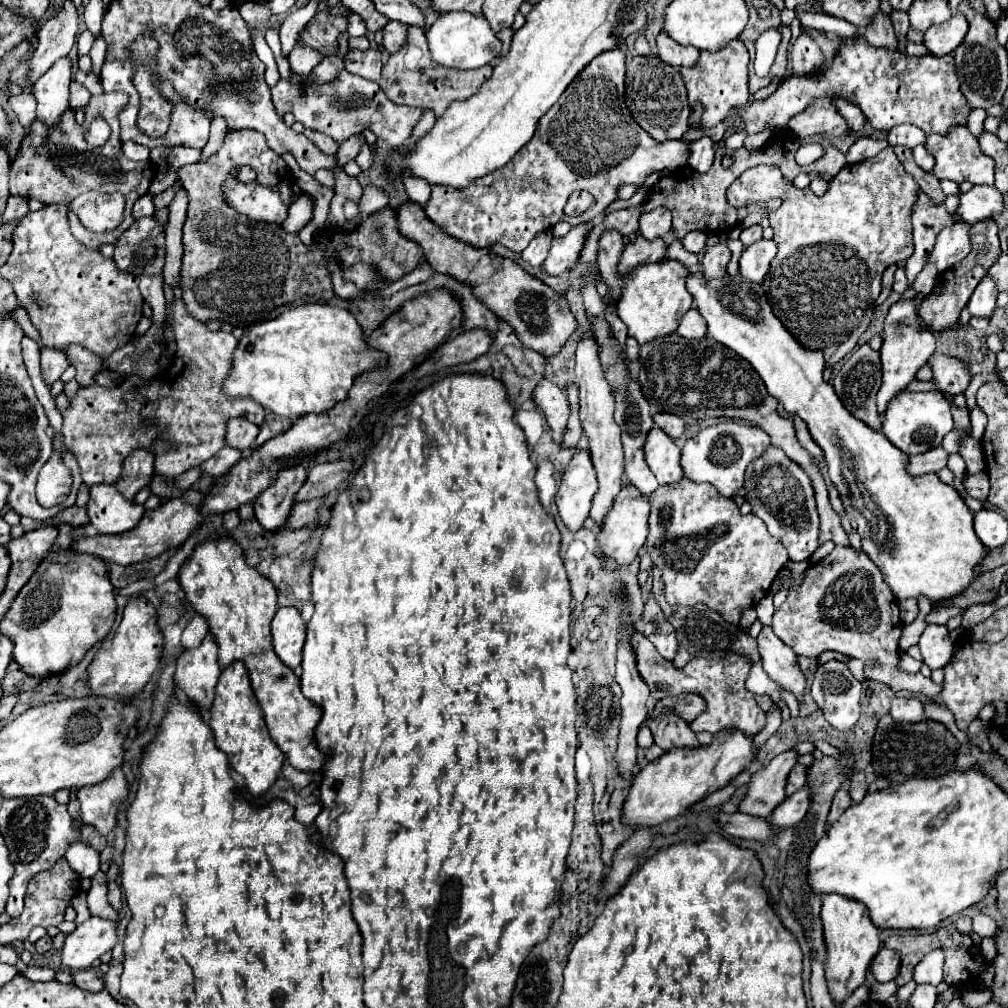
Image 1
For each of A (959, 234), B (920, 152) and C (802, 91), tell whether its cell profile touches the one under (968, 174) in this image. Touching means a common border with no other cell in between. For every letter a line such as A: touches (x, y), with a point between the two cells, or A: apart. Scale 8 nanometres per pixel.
A: apart
B: touches (931, 154)
C: touches (948, 130)

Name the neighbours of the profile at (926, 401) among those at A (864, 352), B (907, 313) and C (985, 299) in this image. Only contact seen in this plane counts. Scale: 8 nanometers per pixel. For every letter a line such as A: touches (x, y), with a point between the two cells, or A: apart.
A: touches (881, 424)
B: touches (891, 400)
C: apart

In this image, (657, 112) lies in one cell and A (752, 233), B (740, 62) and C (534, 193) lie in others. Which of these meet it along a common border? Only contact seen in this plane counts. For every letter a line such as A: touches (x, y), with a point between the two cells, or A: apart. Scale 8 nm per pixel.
A: apart
B: touches (685, 90)
C: touches (633, 117)

